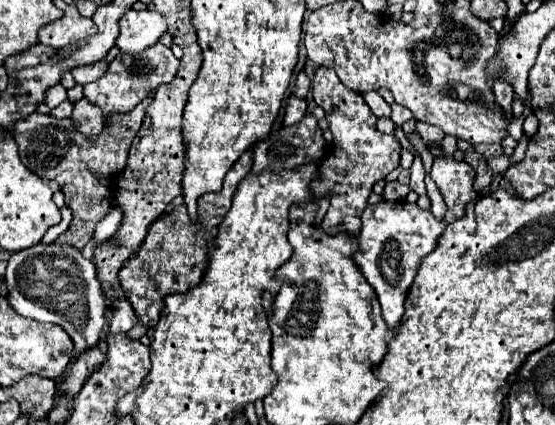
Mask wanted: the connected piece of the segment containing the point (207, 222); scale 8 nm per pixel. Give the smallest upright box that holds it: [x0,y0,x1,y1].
[119,148,253,324]

